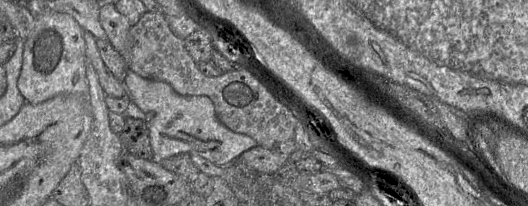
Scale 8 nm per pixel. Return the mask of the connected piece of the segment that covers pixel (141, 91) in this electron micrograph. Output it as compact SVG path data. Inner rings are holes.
M131 70L124 85L130 99L146 115L151 146L158 160L189 154L199 155L218 166L228 166L239 160L243 152L258 145L252 137L234 132L221 123L207 96L182 96L168 83L144 78Z

